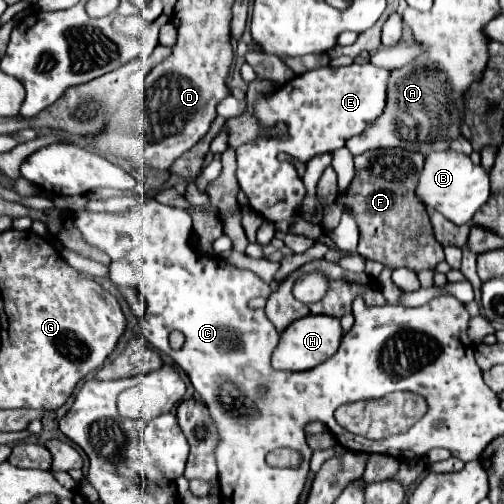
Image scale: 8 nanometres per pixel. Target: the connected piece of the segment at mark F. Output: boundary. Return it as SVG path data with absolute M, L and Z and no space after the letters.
M378 148L354 156L356 174L334 206L324 208L324 228L338 226L342 210L350 210L360 228L358 252L364 258L376 260L392 270L408 268L420 272L436 268L436 264L444 260L444 252L434 238L426 208L414 198L414 186L418 184L422 162L424 156L420 152L402 148Z

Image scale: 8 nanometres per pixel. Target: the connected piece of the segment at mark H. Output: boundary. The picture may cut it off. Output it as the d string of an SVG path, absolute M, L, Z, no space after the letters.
M304 316L296 322L292 322L282 334L280 342L272 354L272 366L276 370L290 370L290 372L302 372L310 370L324 360L328 360L340 346L342 340L342 326L340 320L334 316Z

